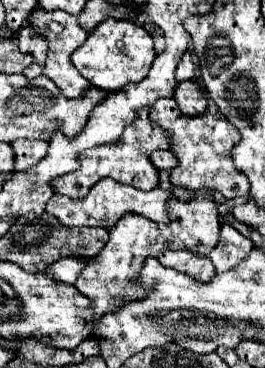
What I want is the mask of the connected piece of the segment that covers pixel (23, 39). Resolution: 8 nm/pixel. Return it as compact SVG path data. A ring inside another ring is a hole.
M30 25L18 31L18 47L22 53L30 53L34 57L34 63L24 71L24 75L28 79L34 79L38 75L42 75L44 69L44 59L46 59L46 49L48 49L48 41L44 41L44 37L40 37Z

